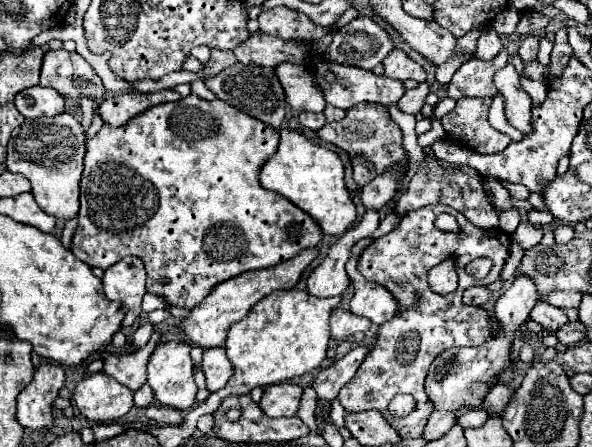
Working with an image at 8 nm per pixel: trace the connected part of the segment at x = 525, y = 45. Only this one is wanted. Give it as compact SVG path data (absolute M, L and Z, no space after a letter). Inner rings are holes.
M528 36L528 38L522 38L520 40L520 48L518 48L518 54L524 62L532 62L536 60L536 54L538 54L538 40L540 36Z

